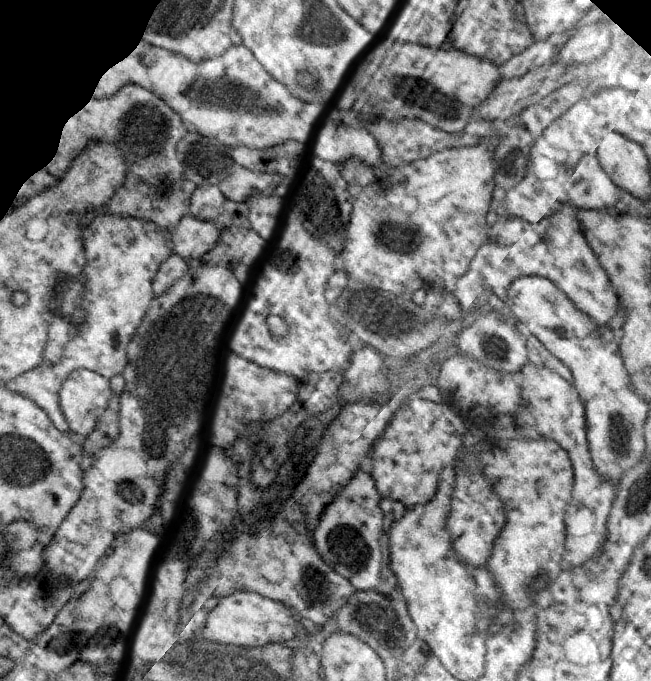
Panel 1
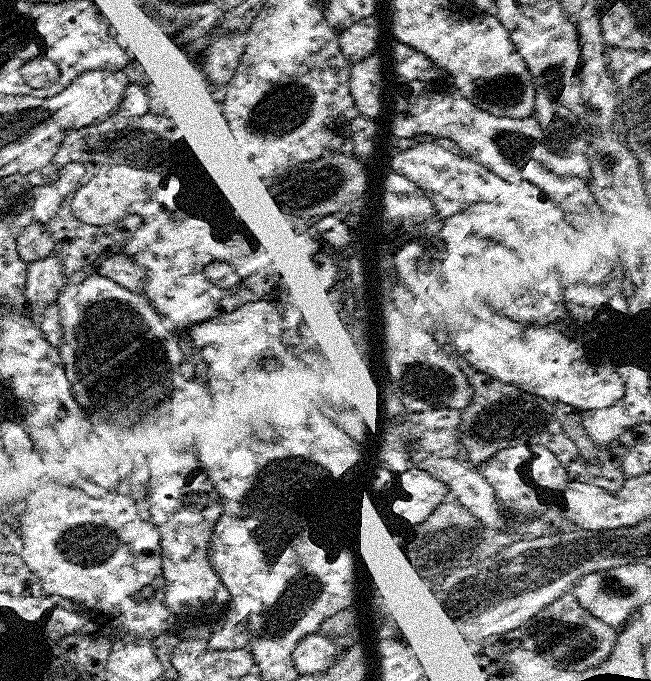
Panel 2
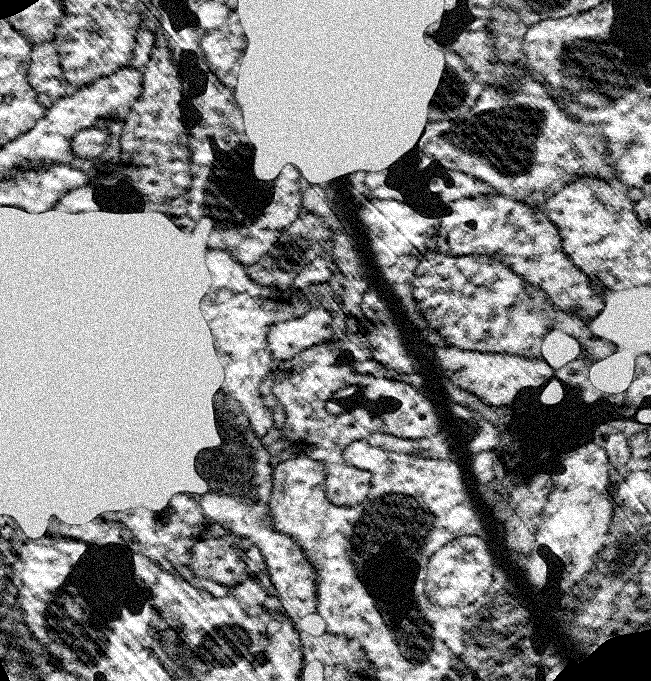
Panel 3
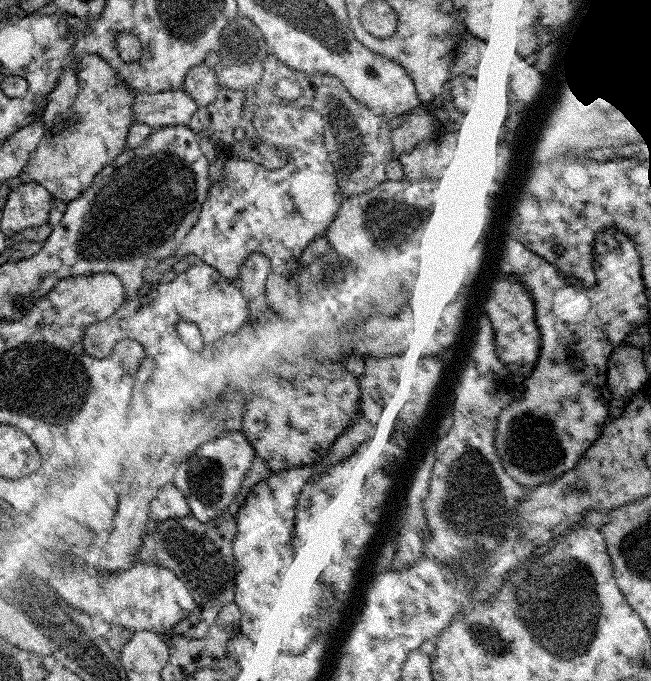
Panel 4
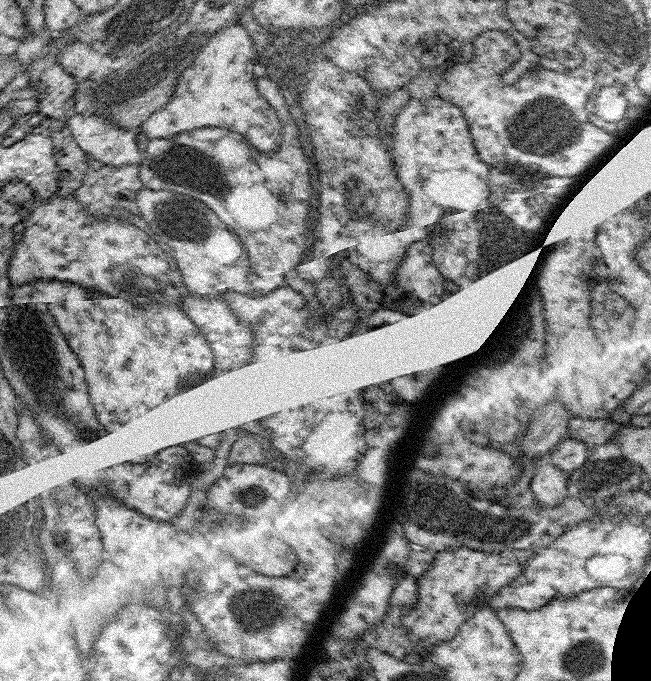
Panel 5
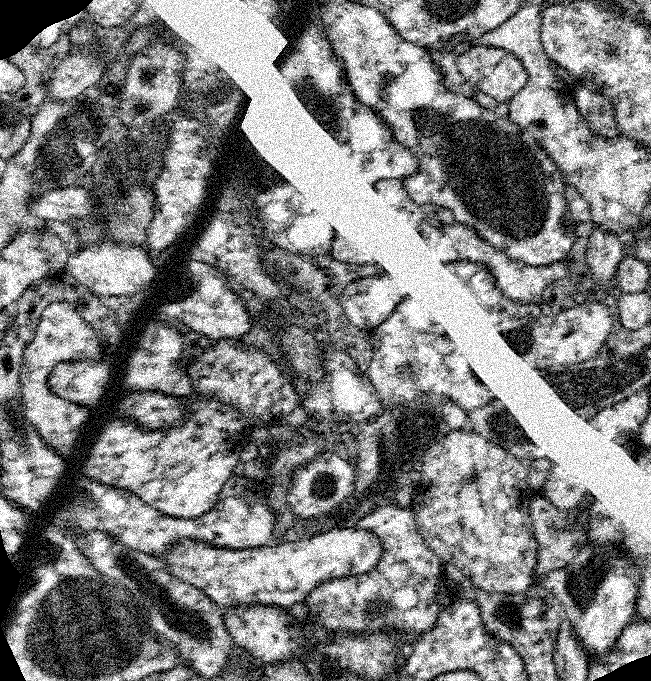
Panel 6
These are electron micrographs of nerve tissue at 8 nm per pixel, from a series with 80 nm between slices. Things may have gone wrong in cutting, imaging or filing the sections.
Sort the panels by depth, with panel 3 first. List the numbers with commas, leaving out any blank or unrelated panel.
3, 4, 2, 1, 6, 5

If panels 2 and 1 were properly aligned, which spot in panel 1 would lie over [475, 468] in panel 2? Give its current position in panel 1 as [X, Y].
[319, 637]

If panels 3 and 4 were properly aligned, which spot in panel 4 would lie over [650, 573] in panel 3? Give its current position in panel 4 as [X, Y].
[65, 673]

